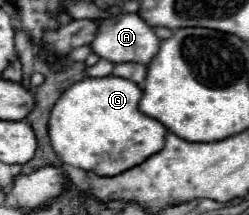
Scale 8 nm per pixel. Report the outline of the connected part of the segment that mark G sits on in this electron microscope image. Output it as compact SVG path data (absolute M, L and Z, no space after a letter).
M118 76L74 82L58 98L48 120L50 142L58 158L68 166L92 170L98 176L116 176L156 154L164 146L166 126L138 110L140 98L142 90Z

